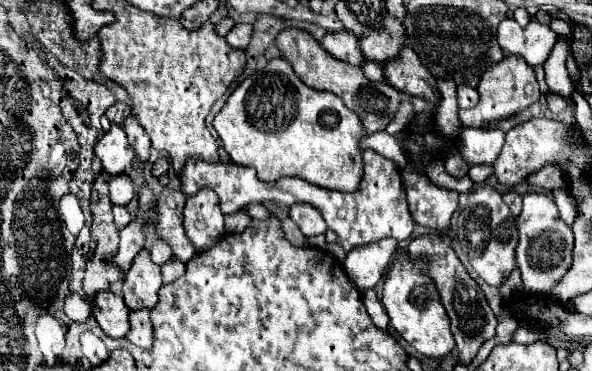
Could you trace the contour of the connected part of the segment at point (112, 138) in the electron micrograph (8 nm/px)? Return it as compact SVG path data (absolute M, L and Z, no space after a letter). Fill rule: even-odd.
M112 123L110 131L104 133L104 137L96 143L94 147L94 155L100 159L102 169L108 175L120 175L124 173L124 169L134 161L136 153L132 151L126 133L122 127L116 127Z

